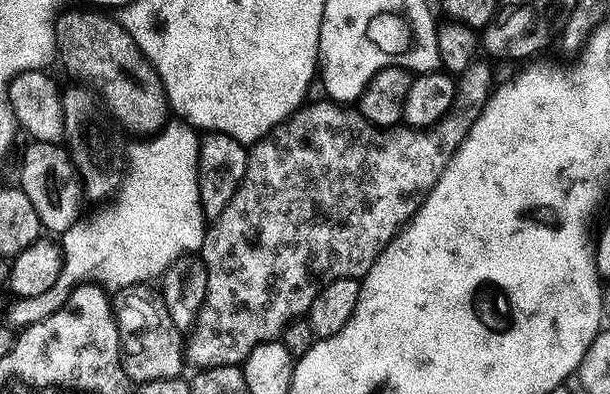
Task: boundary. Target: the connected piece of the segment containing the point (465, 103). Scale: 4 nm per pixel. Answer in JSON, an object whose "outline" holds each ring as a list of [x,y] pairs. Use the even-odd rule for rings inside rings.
{"outline":[[[470,60],[464,66],[460,76],[456,78],[457,94],[453,100],[453,106],[450,107],[448,115],[432,129],[426,131],[408,127],[379,129],[356,108],[346,107],[344,104],[328,99],[320,99],[321,101],[310,100],[302,105],[289,120],[284,121],[282,125],[275,126],[266,137],[255,142],[249,149],[247,171],[243,175],[243,183],[239,185],[239,191],[231,197],[227,211],[223,211],[218,221],[208,226],[205,242],[199,254],[200,260],[207,267],[207,299],[205,306],[201,308],[200,316],[197,317],[195,332],[192,334],[194,337],[187,343],[187,361],[190,366],[197,365],[193,367],[202,370],[220,365],[241,365],[247,359],[247,355],[255,351],[257,345],[262,345],[265,341],[278,340],[290,321],[304,318],[308,314],[311,303],[315,303],[315,295],[321,290],[324,281],[334,281],[340,277],[364,278],[369,268],[376,263],[377,257],[389,246],[391,239],[397,236],[399,230],[404,229],[405,224],[413,218],[417,208],[423,204],[429,192],[435,187],[435,183],[439,183],[439,175],[443,175],[447,163],[453,158],[455,151],[471,131],[475,119],[479,119],[483,107],[492,96],[495,88],[493,69],[488,65],[490,64],[488,60],[485,60],[486,62],[477,60]],[[301,169],[305,173],[313,173],[316,169],[334,169],[337,174],[333,177],[334,183],[330,189],[324,189],[321,185],[313,185],[309,189],[308,183],[301,181]]]}

